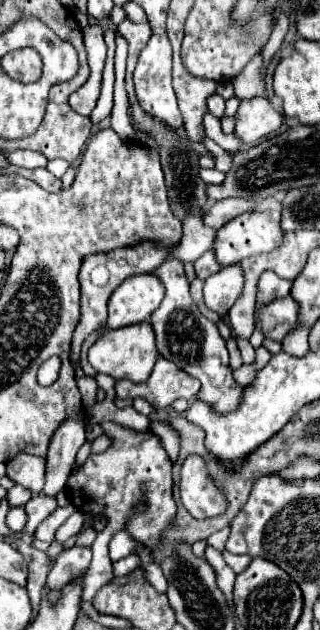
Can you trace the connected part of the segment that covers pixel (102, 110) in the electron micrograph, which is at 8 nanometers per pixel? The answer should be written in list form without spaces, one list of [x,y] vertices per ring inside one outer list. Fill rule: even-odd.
[[[106,30],[104,40],[108,46],[108,58],[106,58],[106,66],[104,66],[104,80],[102,80],[102,94],[100,100],[96,104],[96,110],[90,114],[90,122],[92,124],[100,124],[104,118],[110,116],[114,100],[112,100],[112,86],[114,86],[114,30]]]

